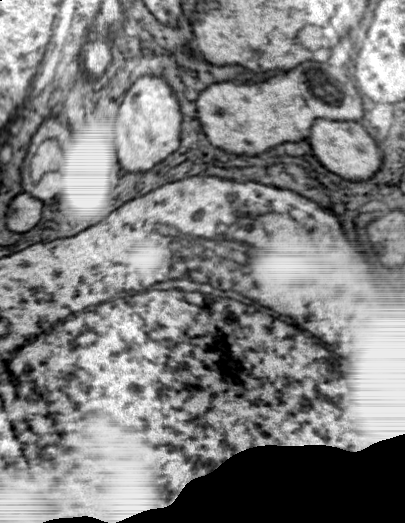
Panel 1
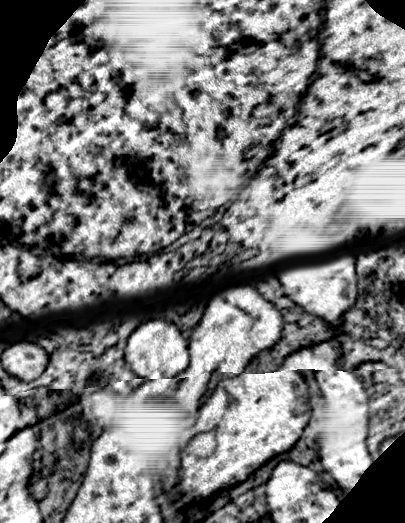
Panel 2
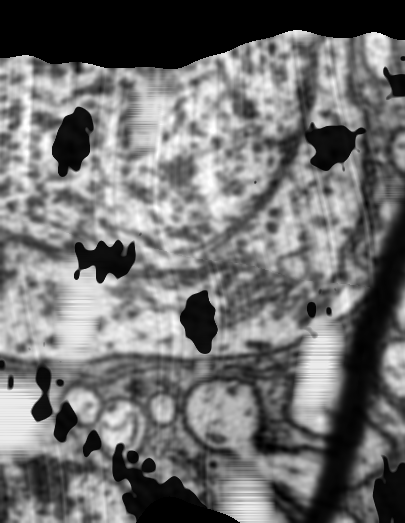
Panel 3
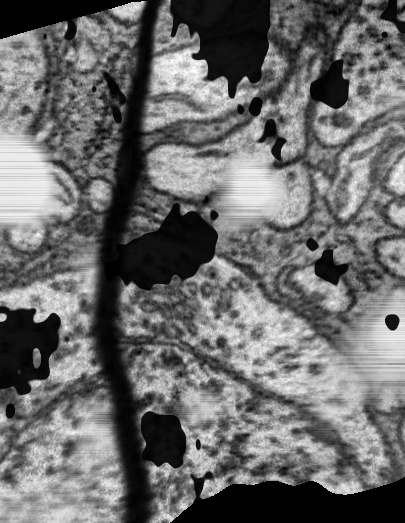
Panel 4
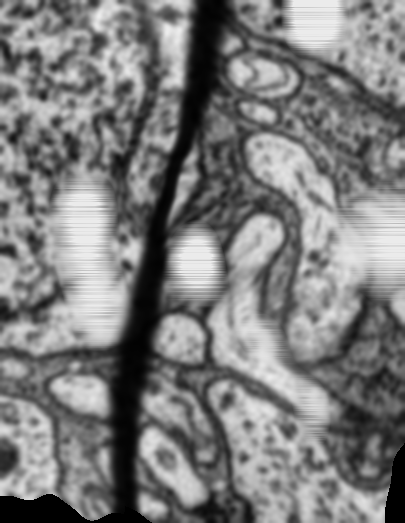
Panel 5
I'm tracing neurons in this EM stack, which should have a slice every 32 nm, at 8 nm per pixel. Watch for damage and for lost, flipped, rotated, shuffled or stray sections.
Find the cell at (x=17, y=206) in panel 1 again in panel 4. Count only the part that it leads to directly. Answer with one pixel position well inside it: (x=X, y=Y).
(x=28, y=233)

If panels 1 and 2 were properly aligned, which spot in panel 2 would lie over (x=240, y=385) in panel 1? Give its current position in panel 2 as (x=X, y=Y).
(x=117, y=158)

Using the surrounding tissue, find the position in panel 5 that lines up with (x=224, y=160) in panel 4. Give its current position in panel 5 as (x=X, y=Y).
(x=243, y=289)

